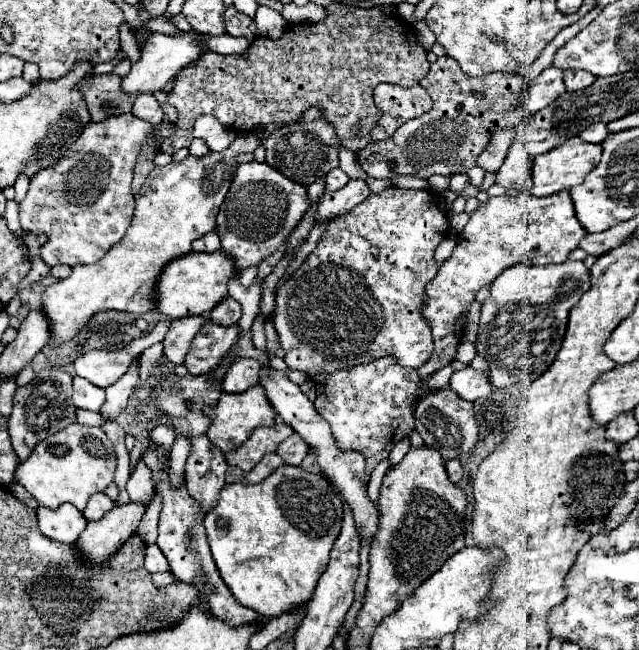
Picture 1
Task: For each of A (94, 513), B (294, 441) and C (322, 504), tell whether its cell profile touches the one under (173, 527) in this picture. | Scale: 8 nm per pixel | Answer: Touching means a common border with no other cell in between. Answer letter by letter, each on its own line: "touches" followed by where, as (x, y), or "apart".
A: apart
B: apart
C: touches (221, 577)

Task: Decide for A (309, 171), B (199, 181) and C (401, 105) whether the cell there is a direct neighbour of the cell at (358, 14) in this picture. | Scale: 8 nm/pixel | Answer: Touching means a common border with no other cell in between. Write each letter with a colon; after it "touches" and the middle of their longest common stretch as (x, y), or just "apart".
A: touches (333, 126)
B: touches (247, 131)
C: touches (376, 104)

